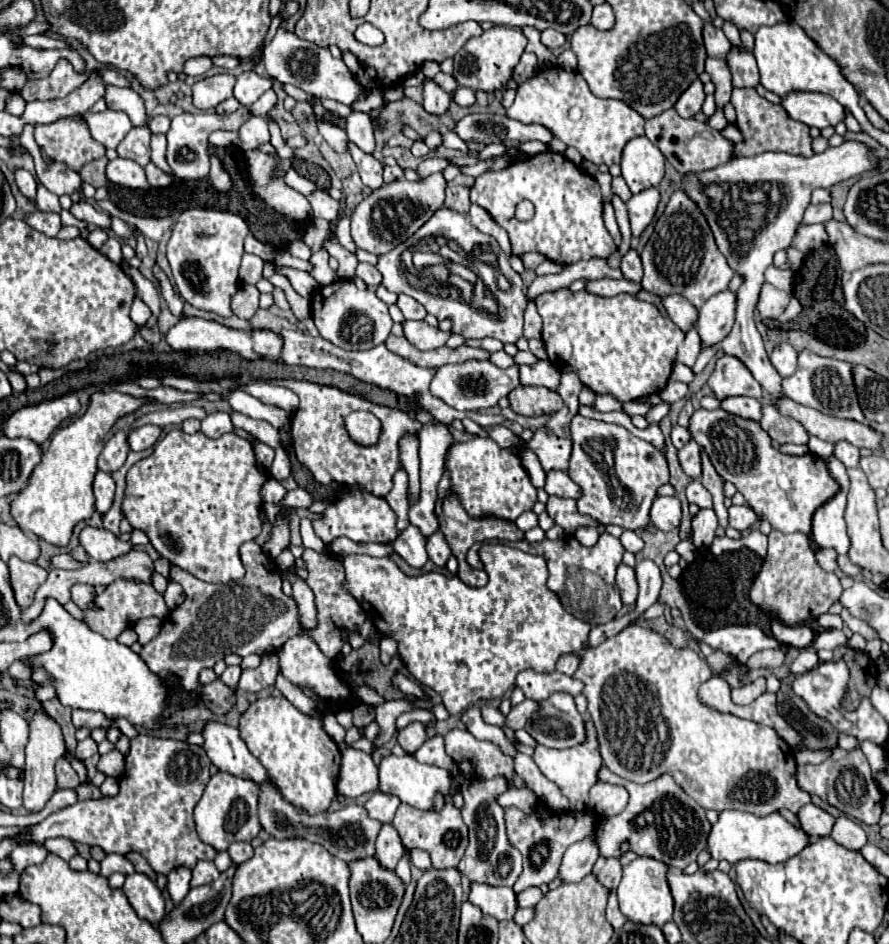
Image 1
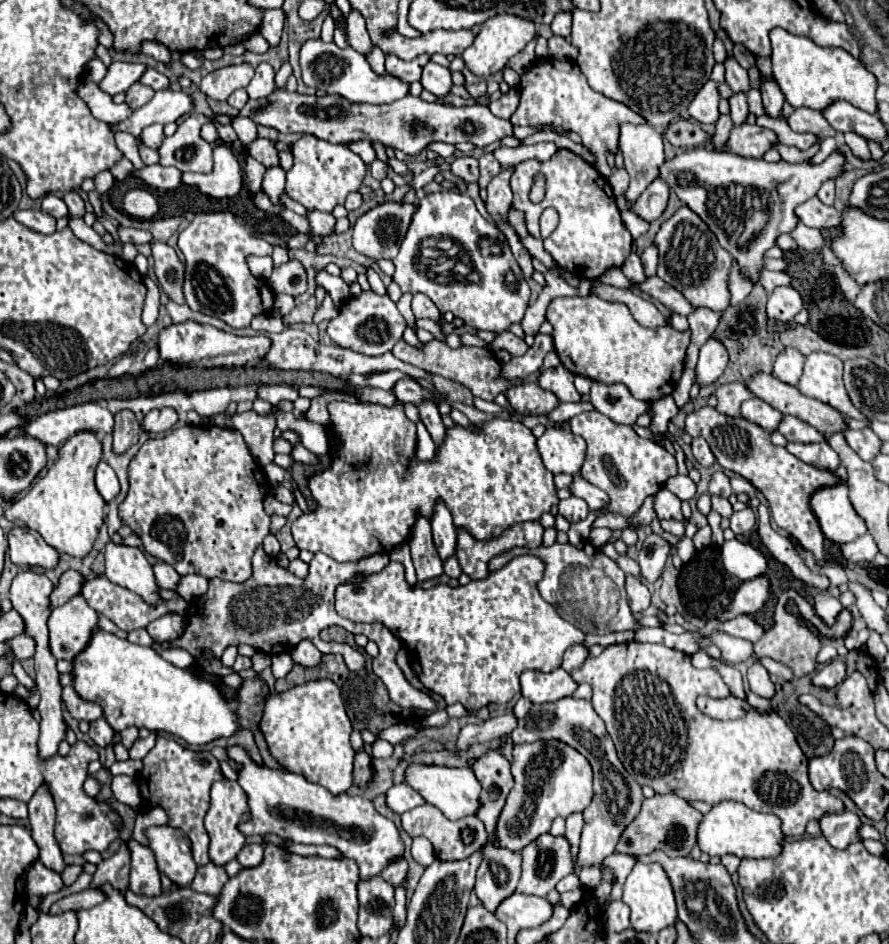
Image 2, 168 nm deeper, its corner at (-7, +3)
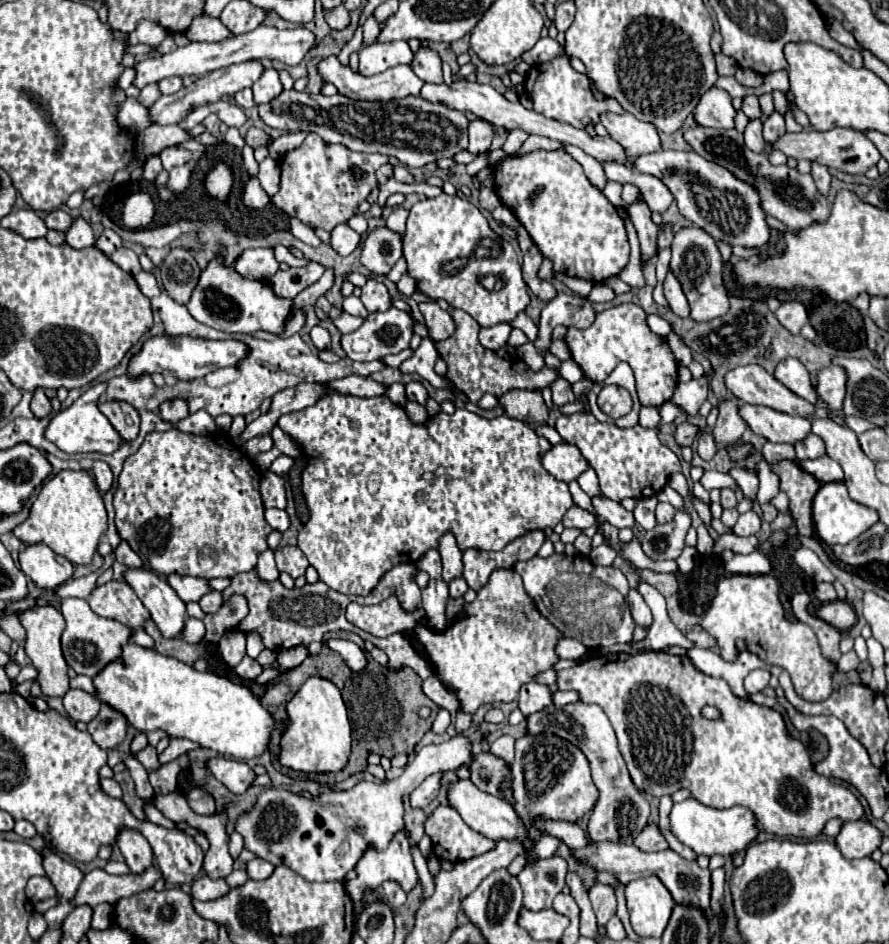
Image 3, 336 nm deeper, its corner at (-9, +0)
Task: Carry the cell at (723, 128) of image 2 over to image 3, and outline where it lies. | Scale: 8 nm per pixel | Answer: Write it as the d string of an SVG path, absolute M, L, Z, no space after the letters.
M696 125L696 127L690 127L688 131L684 131L684 141L700 157L726 167L738 179L744 179L744 183L752 183L752 187L756 187L756 193L760 195L760 207L764 207L764 213L776 217L784 225L788 225L792 229L802 229L816 221L824 221L828 217L830 203L824 195L820 195L820 191L816 195L816 183L814 183L812 175L800 175L796 169L790 169L788 165L774 167L768 161L766 153L758 155L758 153L750 151L748 147L744 147L742 133L738 133L736 129L726 131L726 129L708 129L708 127Z

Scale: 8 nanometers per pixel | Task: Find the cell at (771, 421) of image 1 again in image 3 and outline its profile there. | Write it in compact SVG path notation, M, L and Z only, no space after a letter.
M808 435L804 441L796 443L796 457L798 459L820 459L826 455L826 449L824 449L824 441L818 437L818 435Z

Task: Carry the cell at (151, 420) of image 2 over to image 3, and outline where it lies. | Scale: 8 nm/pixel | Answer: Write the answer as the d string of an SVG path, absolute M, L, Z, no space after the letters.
M176 397L172 401L164 401L160 405L160 415L164 421L170 421L170 423L178 423L180 419L184 419L188 415L188 403L186 399L182 397Z

